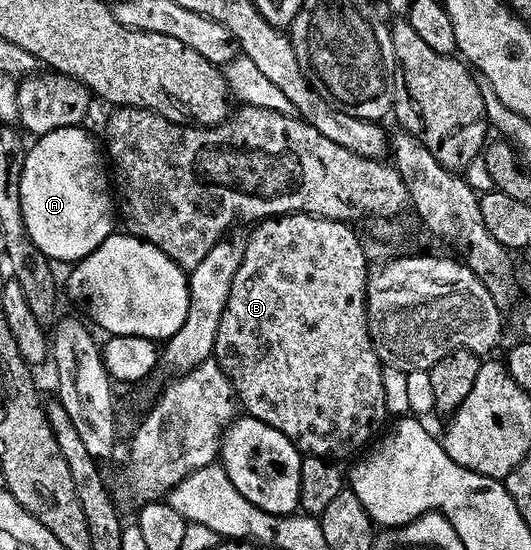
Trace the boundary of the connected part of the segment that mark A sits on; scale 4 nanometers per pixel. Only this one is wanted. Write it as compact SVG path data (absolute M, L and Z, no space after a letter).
M87 128L59 129L39 138L36 146L28 149L28 158L22 171L22 215L26 231L34 239L34 247L53 263L79 263L102 247L118 225L118 205L114 200L114 185L106 168L106 157L87 133Z

